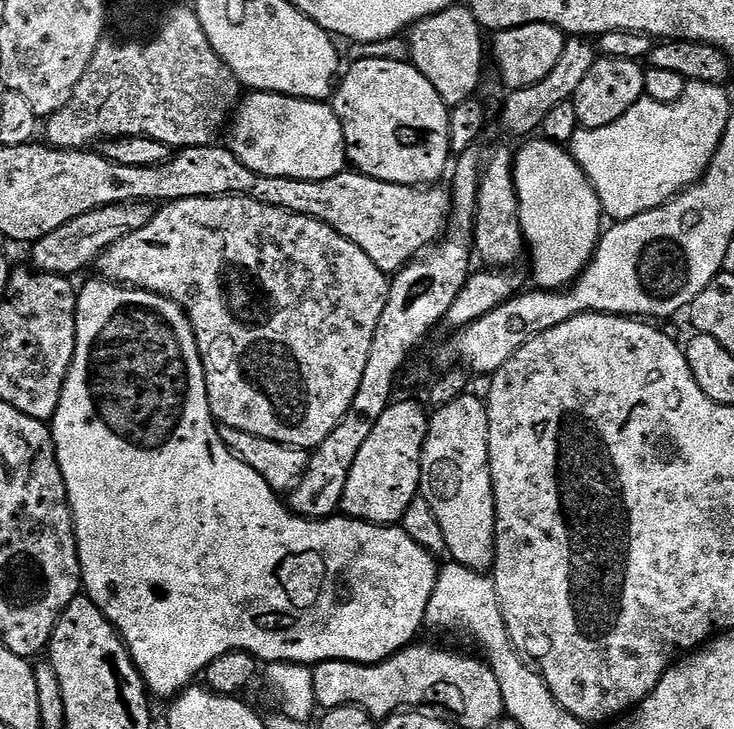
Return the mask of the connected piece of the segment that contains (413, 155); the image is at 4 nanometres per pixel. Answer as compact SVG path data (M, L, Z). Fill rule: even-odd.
M407 59L360 60L347 72L348 69L339 77L330 103L342 126L344 151L351 167L364 176L391 184L435 185L439 181L436 179L449 171L452 152L448 125L450 109L438 98L438 90L434 90Z

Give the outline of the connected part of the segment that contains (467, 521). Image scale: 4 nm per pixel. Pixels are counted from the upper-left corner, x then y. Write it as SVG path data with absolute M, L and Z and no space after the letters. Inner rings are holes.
M465 394L431 413L426 442L420 451L419 495L430 502L430 510L442 526L447 555L457 564L487 573L496 557L496 499L488 465L485 401Z

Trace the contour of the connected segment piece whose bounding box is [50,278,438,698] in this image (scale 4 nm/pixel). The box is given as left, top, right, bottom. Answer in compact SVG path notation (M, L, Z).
M103 278L95 279L90 281L85 288L81 287L76 298L76 349L74 350L74 358L68 371L68 377L64 383L60 405L56 411L55 418L50 422L50 427L52 441L56 447L58 466L62 470L62 478L66 482L68 505L72 507L72 524L76 527L76 549L80 555L80 579L83 591L94 602L94 606L98 606L98 610L102 610L102 614L106 614L108 621L115 626L117 632L124 639L128 653L132 656L136 669L140 671L140 676L144 679L144 687L148 689L149 693L153 697L168 696L167 698L175 698L195 681L192 680L195 676L197 679L204 669L210 666L210 662L214 662L214 658L222 658L222 654L230 654L231 652L249 652L251 656L256 657L257 661L267 662L268 664L307 664L315 666L327 660L345 660L355 664L377 664L388 656L393 656L395 652L401 652L402 649L413 643L419 637L416 635L419 634L420 628L423 629L425 627L426 606L430 604L430 594L434 592L434 586L436 585L437 557L433 553L427 552L422 546L418 546L418 542L414 542L414 538L410 538L410 534L406 534L403 528L399 526L368 524L365 520L353 520L343 514L336 514L331 518L322 520L305 520L297 516L278 493L269 486L266 478L262 478L262 474L258 474L258 470L246 466L246 462L239 460L226 446L226 442L222 442L218 421L212 415L210 398L206 394L204 363L200 357L196 335L190 326L187 314L170 298L159 296L157 292L143 292L141 288L129 288L113 284Z

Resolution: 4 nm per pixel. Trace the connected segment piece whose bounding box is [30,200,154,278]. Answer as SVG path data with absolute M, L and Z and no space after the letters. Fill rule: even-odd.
M142 200L118 202L98 210L90 210L90 214L82 214L82 218L74 218L74 222L66 222L66 226L58 226L58 230L46 234L46 238L37 240L31 245L31 267L38 272L49 272L59 276L75 277L75 272L97 263L105 250L114 246L114 242L122 242L122 238L130 238L130 234L142 230L142 226L150 226L154 208L151 203Z

